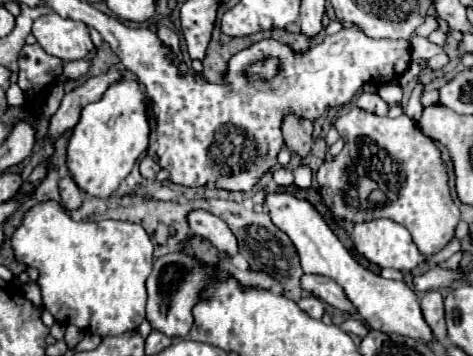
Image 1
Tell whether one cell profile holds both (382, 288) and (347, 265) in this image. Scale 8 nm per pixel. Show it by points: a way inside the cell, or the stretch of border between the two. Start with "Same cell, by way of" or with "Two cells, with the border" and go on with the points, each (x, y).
Same cell, by way of (359, 285)

